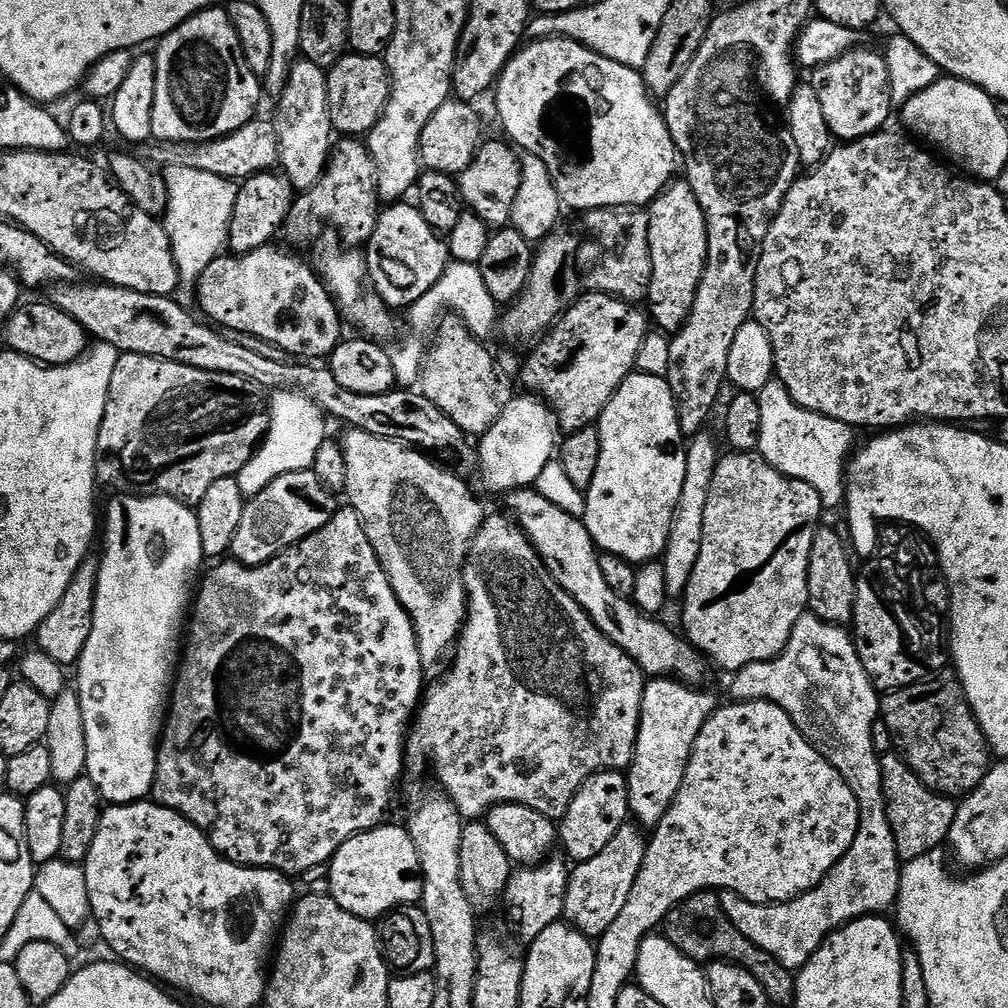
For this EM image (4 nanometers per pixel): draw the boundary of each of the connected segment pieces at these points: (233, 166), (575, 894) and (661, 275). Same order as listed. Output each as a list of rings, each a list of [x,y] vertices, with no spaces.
[[[254,118],[246,126],[222,139],[211,140],[208,143],[194,144],[166,144],[157,143],[152,156],[160,166],[185,164],[194,170],[210,172],[236,182],[242,182],[255,174],[267,173],[279,165],[280,143],[278,142],[275,125],[268,124],[261,118]]]
[[[625,822],[602,854],[579,861],[571,869],[563,919],[584,936],[598,938],[606,934],[614,918],[618,918],[622,906],[626,906],[626,898],[630,898],[630,890],[634,890],[634,878],[638,878],[638,870],[642,870],[642,862],[646,858],[648,840],[643,834],[635,823]]]
[[[676,178],[647,205],[648,241],[650,242],[650,290],[646,297],[647,315],[651,323],[665,334],[684,329],[690,310],[694,306],[704,265],[708,263],[708,227],[702,206],[688,185],[687,179]]]

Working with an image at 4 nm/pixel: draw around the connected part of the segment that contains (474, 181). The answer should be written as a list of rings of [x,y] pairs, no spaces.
[[[485,139],[481,143],[480,149],[476,152],[474,162],[470,162],[470,166],[466,166],[466,170],[461,172],[458,177],[463,207],[475,214],[482,223],[488,225],[489,229],[492,230],[499,230],[511,221],[512,211],[514,210],[514,198],[518,198],[520,165],[522,163],[520,158],[516,158],[516,155],[518,155],[517,151],[503,139],[500,140]]]

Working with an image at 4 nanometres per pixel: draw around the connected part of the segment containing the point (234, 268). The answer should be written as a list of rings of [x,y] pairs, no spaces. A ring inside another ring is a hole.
[[[267,246],[260,249],[256,249],[250,253],[242,253],[240,255],[233,254],[221,254],[215,260],[210,262],[206,266],[205,272],[200,276],[198,283],[195,285],[196,296],[200,299],[200,308],[205,312],[207,319],[211,321],[213,325],[219,326],[221,329],[231,332],[241,332],[242,334],[252,335],[256,342],[265,340],[268,344],[277,344],[284,352],[289,352],[289,357],[299,358],[304,362],[320,362],[323,358],[331,357],[332,351],[340,345],[340,327],[342,325],[342,313],[339,308],[336,307],[336,302],[332,298],[331,292],[328,291],[323,279],[311,268],[310,265],[306,264],[302,260],[298,260],[294,256],[287,256],[284,252],[279,252],[275,246]]]

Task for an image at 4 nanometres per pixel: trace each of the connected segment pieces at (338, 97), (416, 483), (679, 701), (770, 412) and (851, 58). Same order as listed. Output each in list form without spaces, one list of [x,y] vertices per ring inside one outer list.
[[[346,54],[328,74],[328,109],[333,129],[344,138],[364,138],[376,125],[390,98],[392,80],[380,56]]]
[[[348,428],[345,433],[342,447],[346,466],[344,492],[348,496],[347,503],[364,523],[370,546],[374,546],[374,554],[378,554],[378,562],[382,570],[386,570],[398,602],[406,614],[410,614],[424,667],[432,670],[439,666],[444,655],[447,657],[453,651],[456,641],[460,639],[460,631],[464,628],[464,617],[468,614],[464,566],[469,546],[486,519],[486,511],[454,473],[427,460],[429,457],[423,451],[397,440],[375,437],[374,434],[356,428]]]
[[[652,678],[645,683],[638,738],[632,763],[626,769],[628,810],[631,819],[645,829],[655,829],[662,822],[666,810],[670,810],[682,786],[694,742],[700,737],[708,717],[718,707],[718,701],[710,693],[700,691],[704,690],[671,678]]]
[[[775,378],[758,393],[758,399],[762,410],[759,455],[783,476],[814,486],[825,509],[836,508],[839,504],[841,507],[846,500],[846,469],[857,436],[852,425],[798,406],[790,398],[786,386]]]
[[[857,46],[851,52],[842,54],[842,58],[834,58],[834,62],[826,62],[811,73],[810,83],[818,94],[818,102],[822,102],[826,126],[830,126],[833,137],[840,142],[872,136],[894,116],[890,73],[885,57],[879,51],[871,52],[864,47]]]

